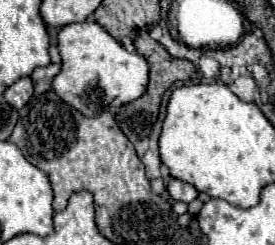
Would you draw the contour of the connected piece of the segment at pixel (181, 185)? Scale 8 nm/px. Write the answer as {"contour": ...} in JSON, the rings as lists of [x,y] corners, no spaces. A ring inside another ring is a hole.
{"contour":[[[171,179],[167,185],[167,191],[175,201],[183,201],[183,203],[191,203],[199,195],[199,191],[193,185],[179,181],[179,179]]]}

